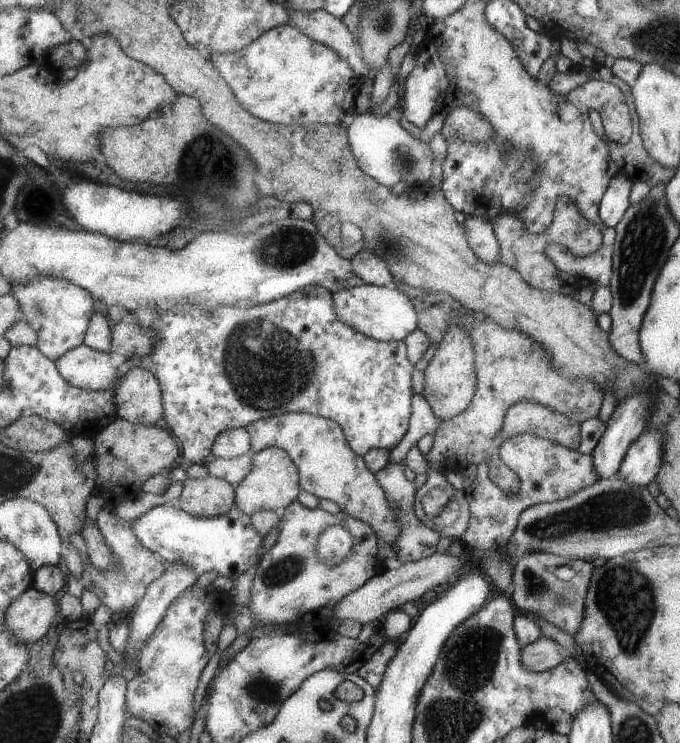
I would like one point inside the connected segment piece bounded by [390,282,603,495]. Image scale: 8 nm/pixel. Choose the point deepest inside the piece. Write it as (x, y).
(510, 367)

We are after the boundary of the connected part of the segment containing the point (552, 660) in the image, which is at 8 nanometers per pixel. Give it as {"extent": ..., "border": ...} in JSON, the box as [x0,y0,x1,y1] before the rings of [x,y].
{"extent":[521,636,566,673],"border":[[[541,636],[535,642],[521,646],[522,665],[534,673],[557,666],[566,655],[566,652],[549,637]]]}

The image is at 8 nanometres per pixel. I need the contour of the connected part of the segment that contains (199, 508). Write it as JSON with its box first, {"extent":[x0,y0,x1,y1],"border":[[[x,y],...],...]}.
{"extent":[173,476,233,519],"border":[[[211,476],[187,479],[173,504],[183,512],[202,519],[224,515],[233,506],[233,485]]]}

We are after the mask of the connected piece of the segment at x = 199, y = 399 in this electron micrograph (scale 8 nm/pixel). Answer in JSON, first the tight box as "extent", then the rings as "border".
{"extent":[128,285,413,464],"border":[[[305,285],[288,295],[282,296],[265,304],[255,305],[251,308],[220,306],[209,310],[194,305],[175,305],[169,311],[154,311],[153,309],[138,309],[128,316],[130,321],[137,323],[142,329],[150,328],[154,334],[154,347],[151,355],[136,360],[137,366],[148,370],[158,380],[162,392],[162,422],[169,428],[173,436],[181,441],[181,456],[186,464],[202,463],[205,456],[212,452],[212,444],[221,431],[228,431],[237,427],[245,427],[257,419],[265,419],[273,415],[285,413],[309,413],[318,417],[331,419],[344,431],[344,437],[349,448],[359,456],[371,449],[389,449],[395,446],[405,434],[410,415],[410,398],[413,394],[411,377],[413,364],[407,355],[407,346],[401,341],[378,341],[345,324],[337,318],[334,311],[332,293],[319,285]]]}

